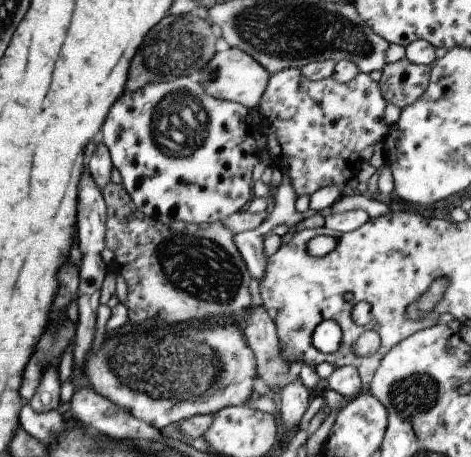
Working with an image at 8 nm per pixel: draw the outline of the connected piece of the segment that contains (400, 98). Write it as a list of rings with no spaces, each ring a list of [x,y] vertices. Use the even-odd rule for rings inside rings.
[[[405,57],[400,61],[388,63],[382,72],[379,82],[382,95],[388,103],[402,110],[413,104],[426,91],[431,66],[409,62]]]

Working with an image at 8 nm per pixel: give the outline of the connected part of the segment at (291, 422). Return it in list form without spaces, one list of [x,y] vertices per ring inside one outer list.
[[[300,378],[291,381],[279,394],[280,416],[287,430],[298,429],[302,416],[308,409],[312,393],[302,383]]]

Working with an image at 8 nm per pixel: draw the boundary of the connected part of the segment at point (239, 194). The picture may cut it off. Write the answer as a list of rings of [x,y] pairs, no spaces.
[[[190,76],[177,77],[160,83],[150,82],[144,88],[135,92],[124,92],[114,106],[108,112],[106,124],[102,126],[102,140],[109,149],[111,162],[114,168],[122,175],[122,186],[128,192],[130,199],[136,204],[136,207],[149,218],[161,221],[163,224],[183,221],[186,223],[214,223],[222,221],[224,218],[242,211],[253,197],[252,174],[254,168],[261,162],[260,150],[253,138],[255,129],[252,110],[246,109],[242,104],[216,99],[205,94],[198,82],[195,82]]]

